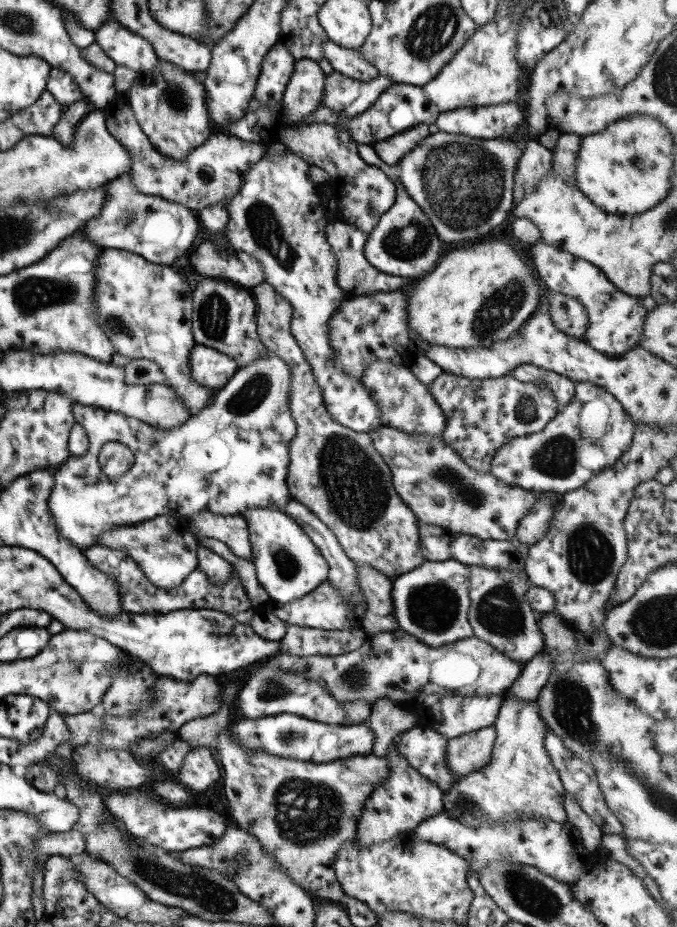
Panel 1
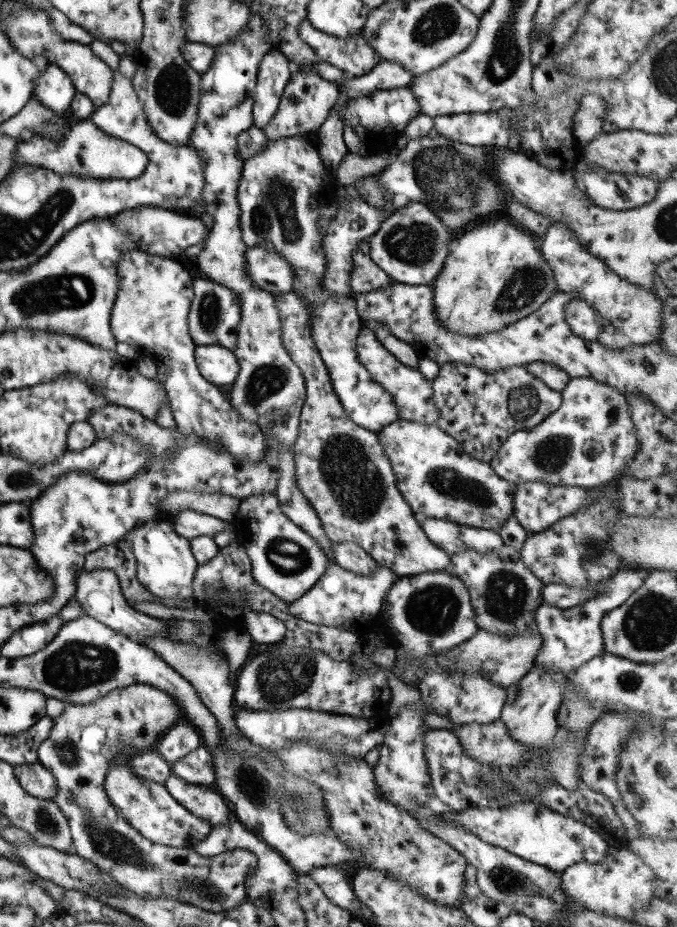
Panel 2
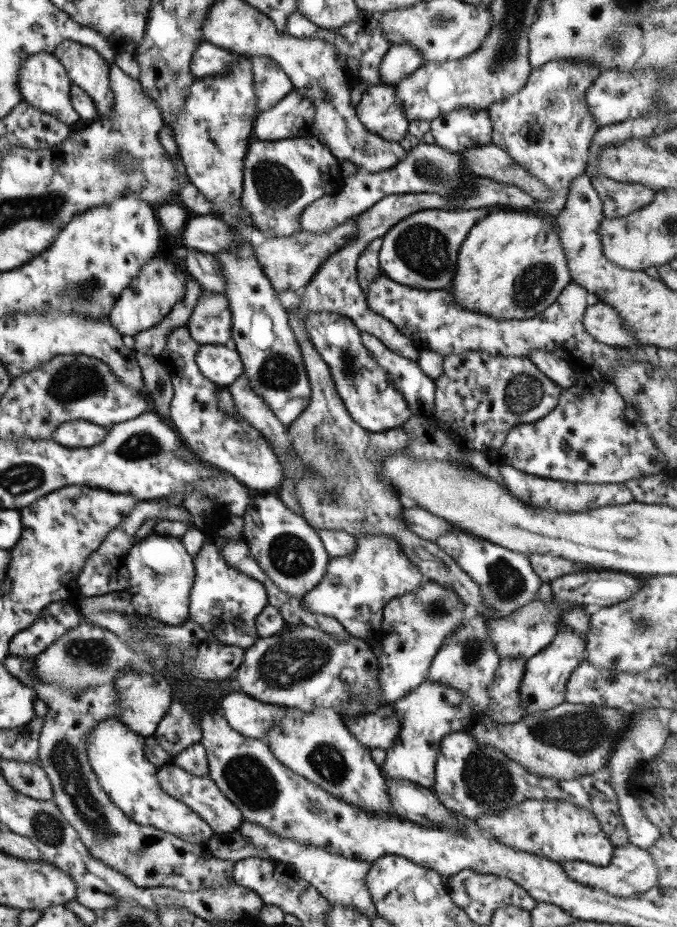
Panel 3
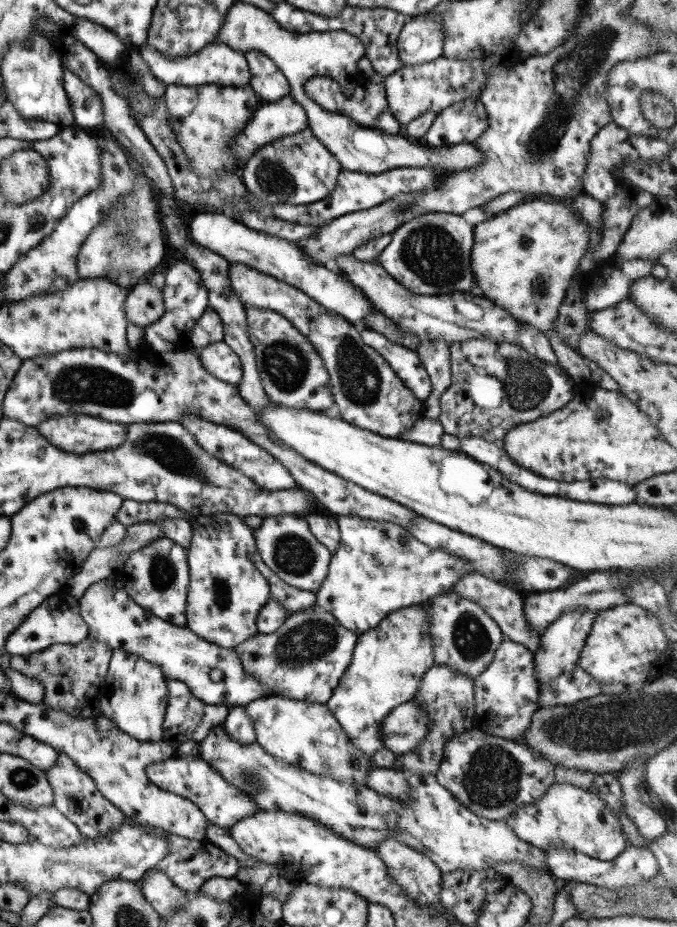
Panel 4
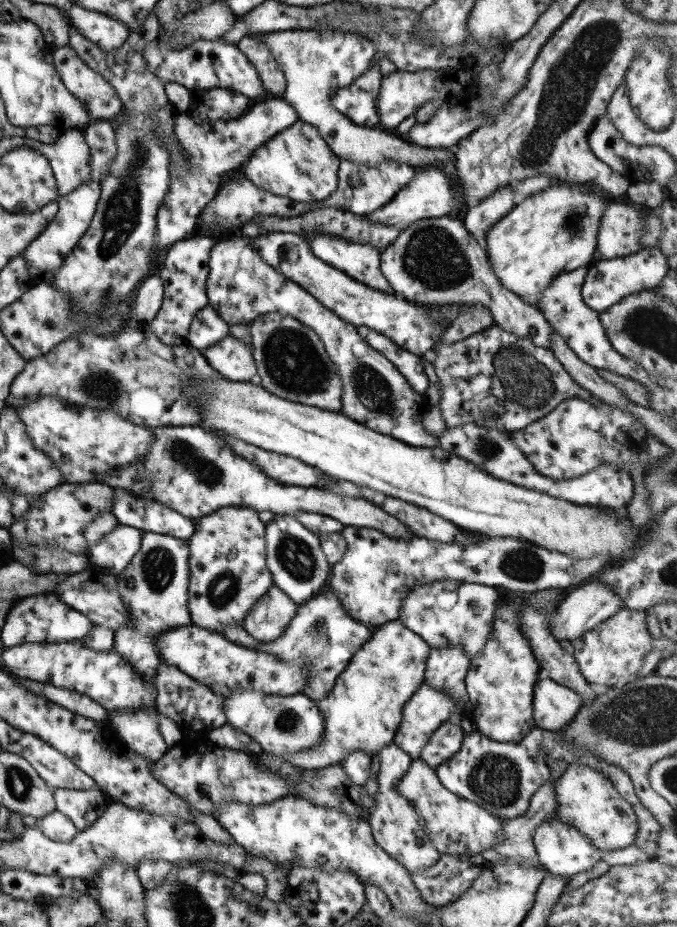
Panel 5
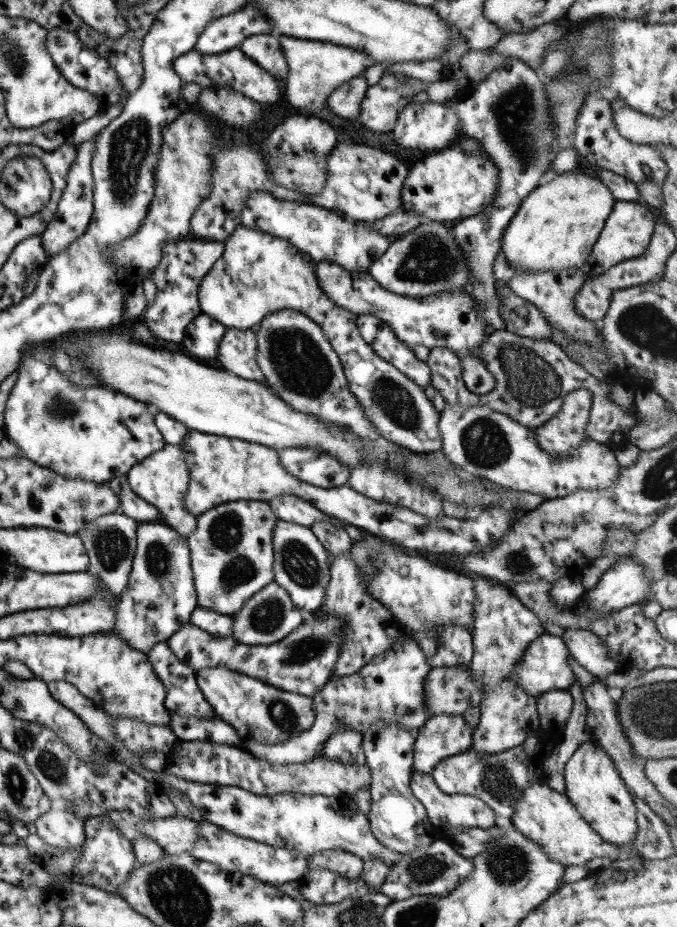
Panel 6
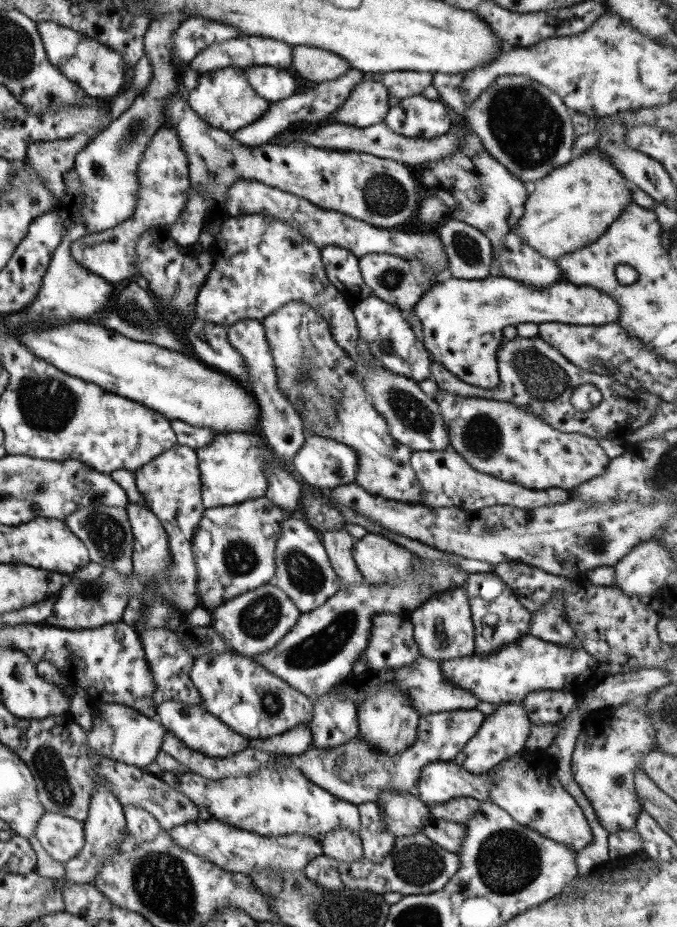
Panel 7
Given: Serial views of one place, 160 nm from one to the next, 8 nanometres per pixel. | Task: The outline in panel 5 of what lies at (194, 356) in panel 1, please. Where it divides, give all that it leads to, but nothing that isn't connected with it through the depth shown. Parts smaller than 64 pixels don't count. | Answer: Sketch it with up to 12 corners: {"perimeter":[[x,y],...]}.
{"perimeter":[[229,334],[200,353],[218,376],[256,380],[251,347]]}

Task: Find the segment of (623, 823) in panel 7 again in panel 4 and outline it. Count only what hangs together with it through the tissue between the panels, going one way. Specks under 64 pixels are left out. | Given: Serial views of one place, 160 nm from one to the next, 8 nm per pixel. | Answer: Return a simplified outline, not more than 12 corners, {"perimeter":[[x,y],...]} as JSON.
{"perimeter":[[553,783],[502,820],[523,842],[601,861],[628,842],[605,801]]}

